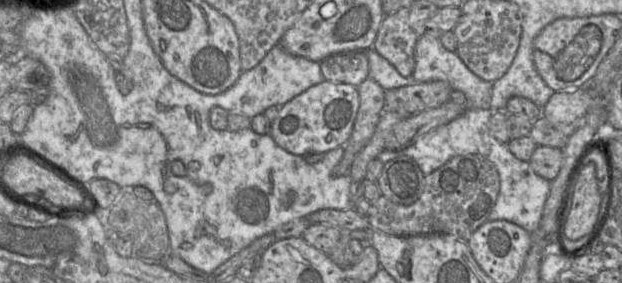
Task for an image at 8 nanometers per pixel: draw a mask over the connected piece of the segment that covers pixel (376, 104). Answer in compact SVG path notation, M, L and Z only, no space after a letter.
M367 78L357 87L360 105L352 133L345 145L350 144L361 151L371 138L382 115L385 90L373 79Z

